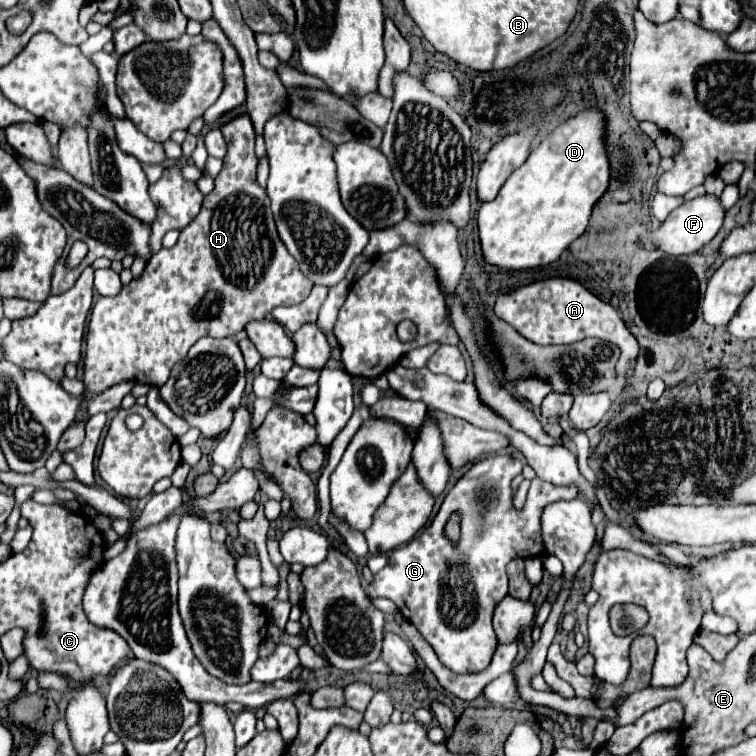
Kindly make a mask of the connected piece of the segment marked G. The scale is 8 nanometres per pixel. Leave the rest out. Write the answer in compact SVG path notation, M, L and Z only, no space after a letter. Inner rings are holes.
M487 456L481 462L473 464L473 468L469 468L447 492L443 506L439 508L431 526L425 532L421 532L415 540L393 550L389 554L387 568L373 574L373 582L367 588L367 596L371 600L375 598L393 600L399 612L405 616L405 620L411 622L423 634L423 638L435 648L439 660L457 674L481 672L489 666L491 656L497 648L497 636L491 626L491 614L497 602L501 602L501 598L508 594L506 566L511 558L517 556L527 558L545 554L545 544L541 538L541 510L559 500L573 500L579 494L577 486L553 486L551 482L545 480L533 480L525 506L517 510L511 500L513 496L511 480L519 472L521 462L511 456ZM453 512L461 516L461 538L457 544L453 544L445 536L445 524Z

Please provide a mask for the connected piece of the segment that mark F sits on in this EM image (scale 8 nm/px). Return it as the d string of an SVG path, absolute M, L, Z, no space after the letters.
M707 194L703 198L685 202L677 210L673 210L669 214L669 218L665 222L661 222L657 230L651 232L651 242L653 242L655 250L661 250L663 254L669 254L669 256L693 254L699 248L703 248L709 240L715 238L715 234L719 232L719 228L723 224L723 218L725 218L725 214L723 214L721 202L717 198L713 198L711 194Z

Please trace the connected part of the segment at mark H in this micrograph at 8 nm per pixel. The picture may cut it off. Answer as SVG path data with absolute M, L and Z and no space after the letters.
M239 116L221 128L227 140L227 156L223 168L215 178L215 188L203 198L197 218L181 230L173 248L161 248L147 262L141 278L123 286L117 296L101 296L91 312L85 348L85 376L87 398L81 404L87 408L87 400L119 382L141 382L149 386L163 386L177 360L203 336L229 338L253 320L265 320L273 308L291 306L305 300L313 288L313 282L305 278L297 266L297 260L287 254L281 242L269 198L257 184L257 156L255 156L255 130L249 116Z

